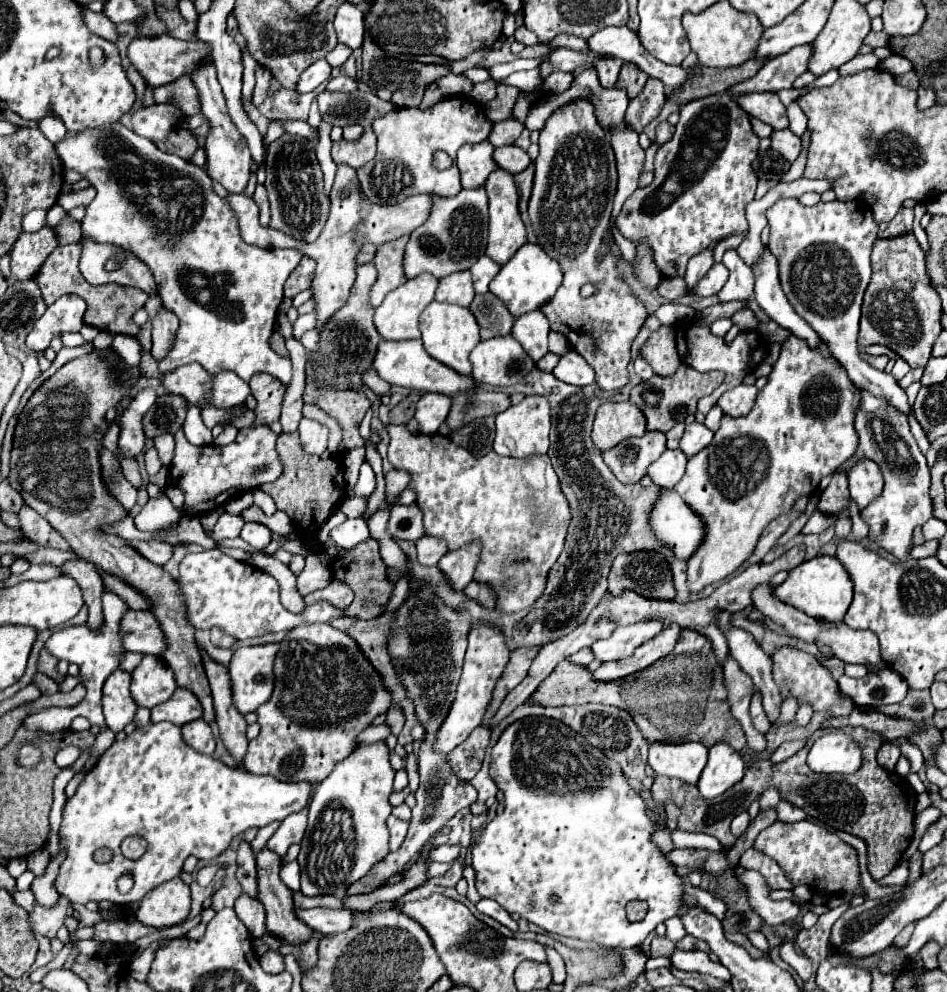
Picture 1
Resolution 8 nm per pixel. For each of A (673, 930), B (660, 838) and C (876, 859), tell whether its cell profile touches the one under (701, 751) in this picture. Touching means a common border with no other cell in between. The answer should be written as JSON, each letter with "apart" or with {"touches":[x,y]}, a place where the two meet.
{"A":"apart","B":"apart","C":{"touches":[676,778]}}

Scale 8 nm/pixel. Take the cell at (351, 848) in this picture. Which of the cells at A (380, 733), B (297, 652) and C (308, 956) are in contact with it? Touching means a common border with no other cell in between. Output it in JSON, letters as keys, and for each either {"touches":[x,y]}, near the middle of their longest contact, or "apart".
{"A":{"touches":[371,742]},"B":{"touches":[337,762]},"C":"apart"}

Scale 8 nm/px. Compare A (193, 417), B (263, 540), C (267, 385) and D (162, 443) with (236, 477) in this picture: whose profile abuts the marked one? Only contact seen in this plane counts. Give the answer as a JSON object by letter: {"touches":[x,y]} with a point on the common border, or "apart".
{"A":{"touches":[193,443]},"B":"apart","C":{"touches":[261,425]},"D":{"touches":[174,450]}}

